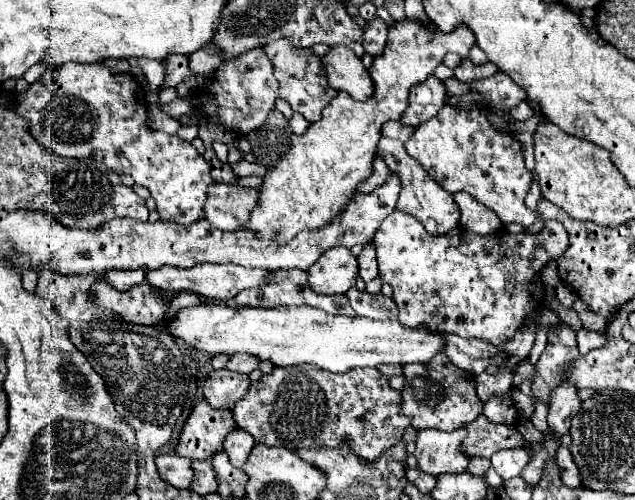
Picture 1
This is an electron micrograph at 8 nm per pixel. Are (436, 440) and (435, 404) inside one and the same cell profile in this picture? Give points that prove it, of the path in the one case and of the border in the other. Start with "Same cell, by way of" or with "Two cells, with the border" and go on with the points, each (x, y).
Two cells, with the border (418, 430), (440, 429), (443, 431), (451, 432), (456, 431), (460, 428), (464, 428)

